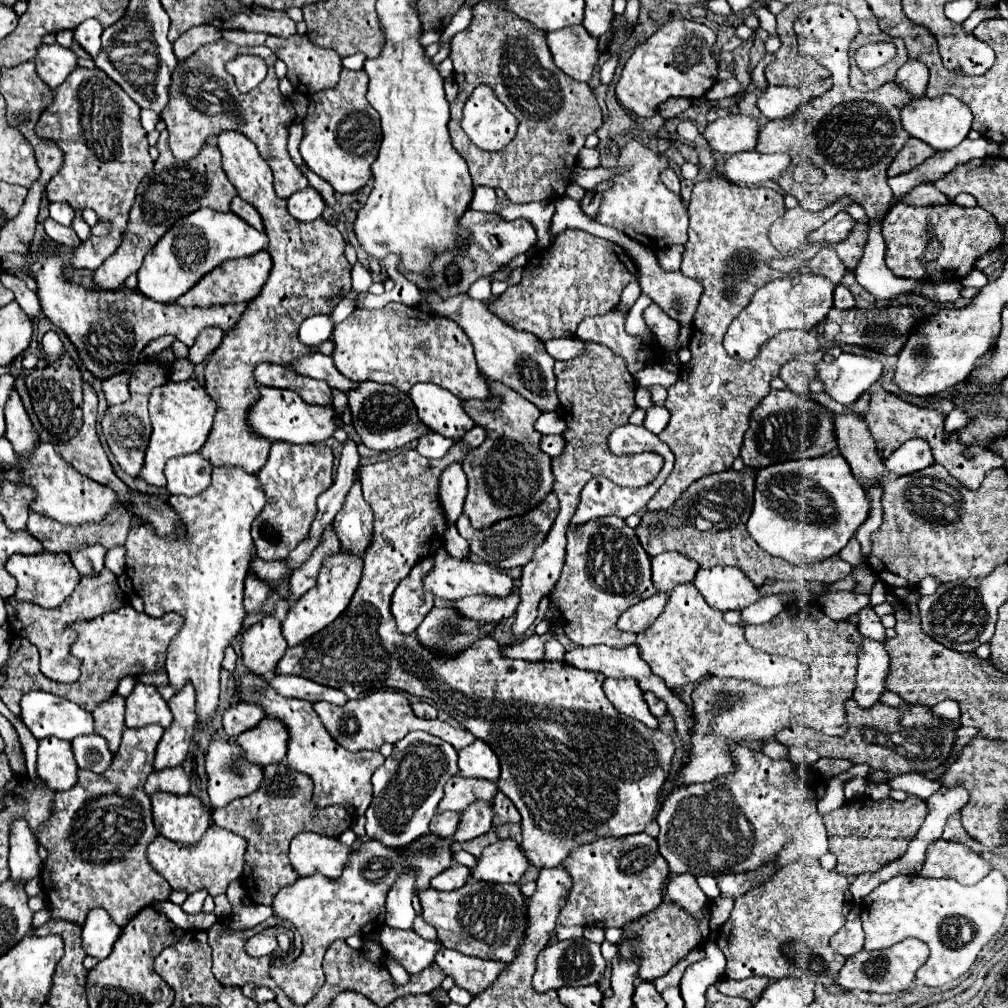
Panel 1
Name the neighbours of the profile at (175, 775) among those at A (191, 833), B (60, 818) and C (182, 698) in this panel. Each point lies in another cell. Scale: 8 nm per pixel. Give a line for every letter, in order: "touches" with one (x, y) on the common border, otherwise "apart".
A: touches (170, 793)
B: touches (145, 783)
C: touches (167, 767)

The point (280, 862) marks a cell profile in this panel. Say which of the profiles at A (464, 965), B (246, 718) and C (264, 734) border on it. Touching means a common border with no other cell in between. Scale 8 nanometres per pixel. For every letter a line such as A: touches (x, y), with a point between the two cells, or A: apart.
A: apart
B: apart
C: touches (274, 763)

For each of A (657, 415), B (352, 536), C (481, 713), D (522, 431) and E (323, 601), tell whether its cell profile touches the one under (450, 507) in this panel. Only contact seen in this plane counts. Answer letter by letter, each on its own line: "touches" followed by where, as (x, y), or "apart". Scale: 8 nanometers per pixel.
A: apart
B: apart
C: touches (437, 490)
D: touches (466, 488)
E: apart

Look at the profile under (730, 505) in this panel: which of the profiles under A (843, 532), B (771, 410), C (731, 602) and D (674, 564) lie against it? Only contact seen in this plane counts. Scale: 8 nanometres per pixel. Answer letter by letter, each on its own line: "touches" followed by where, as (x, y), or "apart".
A: touches (759, 545)
B: touches (751, 467)
C: touches (734, 567)
D: touches (680, 553)

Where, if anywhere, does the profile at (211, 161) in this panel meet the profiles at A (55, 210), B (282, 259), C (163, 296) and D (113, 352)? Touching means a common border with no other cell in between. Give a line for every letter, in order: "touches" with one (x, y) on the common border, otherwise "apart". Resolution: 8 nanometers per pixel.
A: apart
B: touches (225, 173)
C: touches (175, 223)
D: touches (109, 290)

